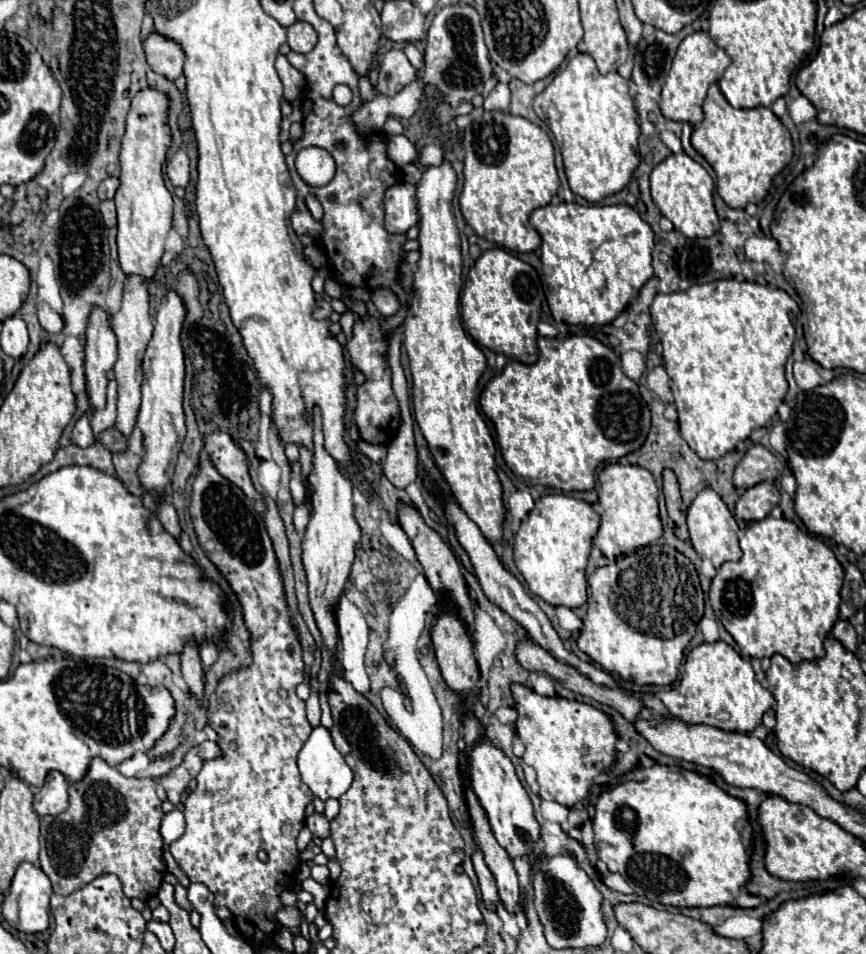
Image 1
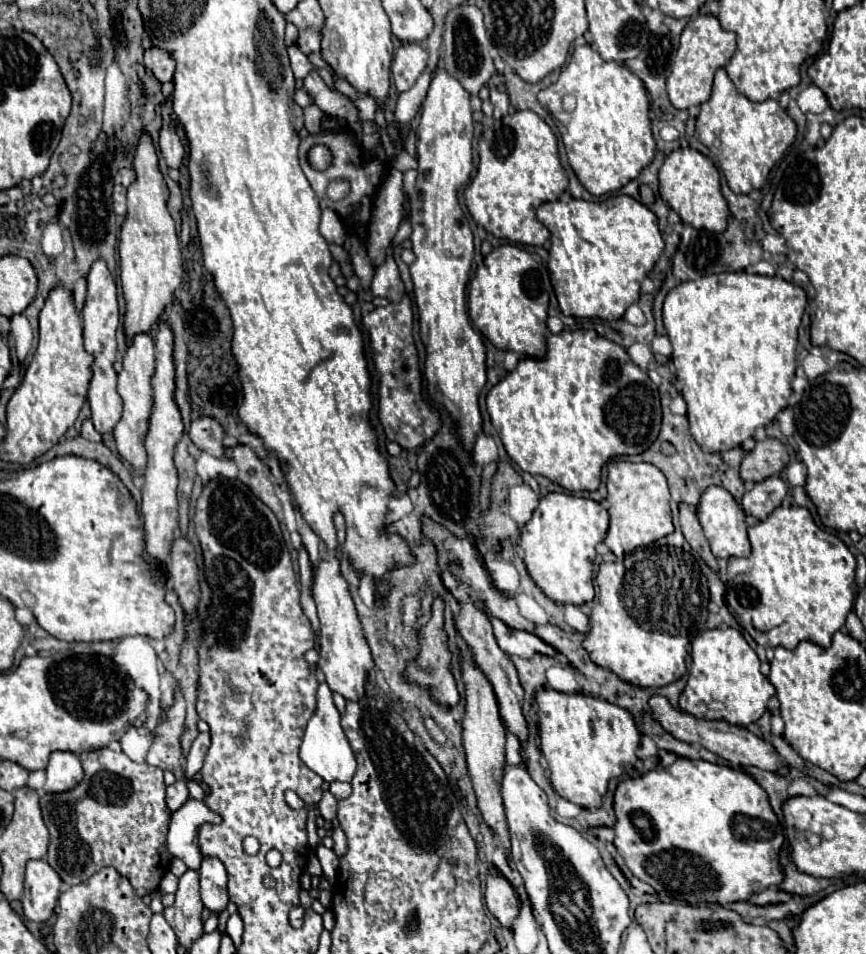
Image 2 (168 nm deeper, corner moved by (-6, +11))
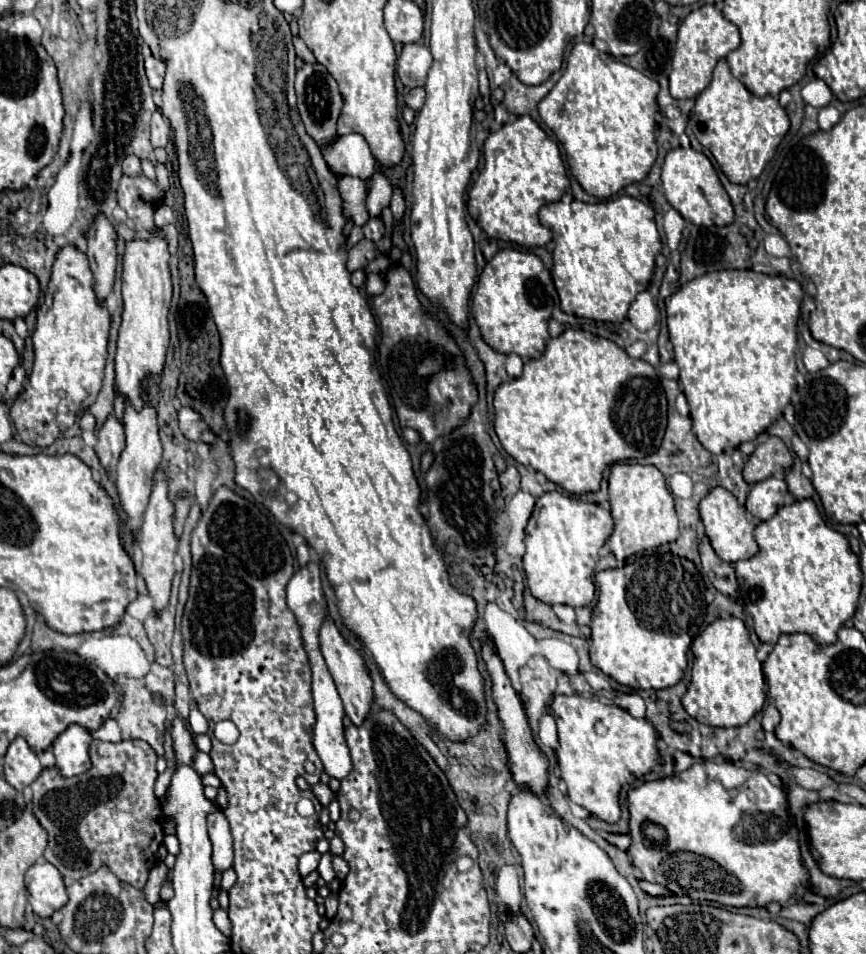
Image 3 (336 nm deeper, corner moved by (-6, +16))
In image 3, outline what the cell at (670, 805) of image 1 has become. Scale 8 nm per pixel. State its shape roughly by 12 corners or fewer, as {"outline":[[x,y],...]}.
{"outline":[[704,760],[626,796],[632,864],[678,896],[806,886],[786,794]]}

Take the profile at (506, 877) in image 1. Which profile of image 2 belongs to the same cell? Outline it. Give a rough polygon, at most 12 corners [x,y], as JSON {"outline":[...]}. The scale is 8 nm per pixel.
{"outline":[[462,659],[464,749],[484,821],[510,835],[498,789],[506,731],[484,673]]}

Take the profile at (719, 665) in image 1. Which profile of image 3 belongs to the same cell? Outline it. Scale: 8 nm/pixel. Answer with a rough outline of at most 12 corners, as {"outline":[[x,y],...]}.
{"outline":[[718,618],[692,642],[684,710],[742,726],[766,700],[750,632]]}

